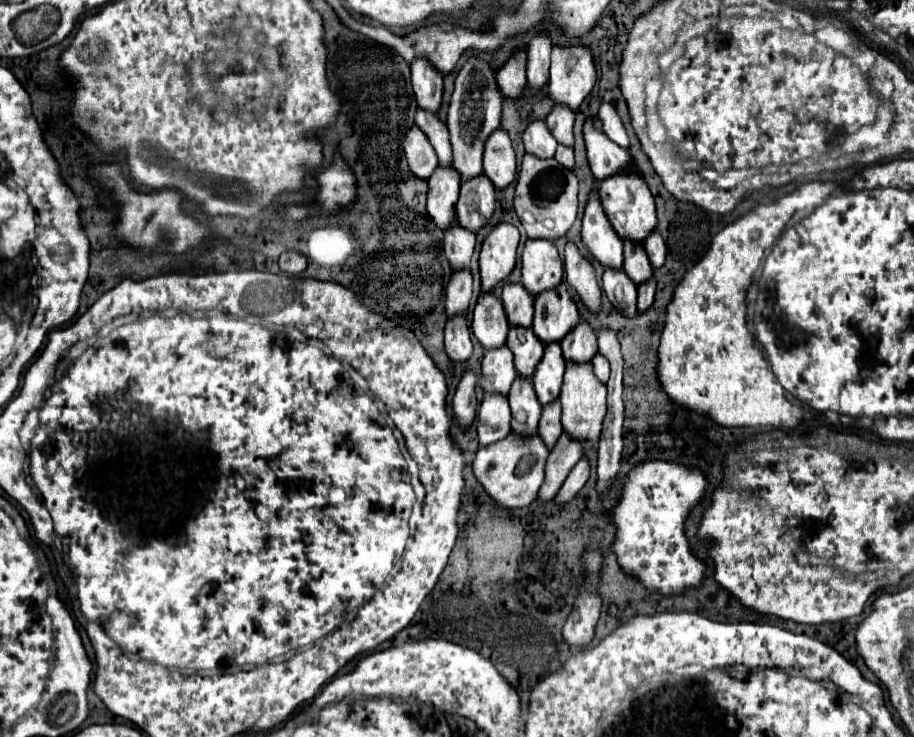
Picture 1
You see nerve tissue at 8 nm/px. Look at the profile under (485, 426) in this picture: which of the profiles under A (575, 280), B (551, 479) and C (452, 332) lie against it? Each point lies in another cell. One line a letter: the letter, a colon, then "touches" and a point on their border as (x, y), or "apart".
A: apart
B: apart
C: apart

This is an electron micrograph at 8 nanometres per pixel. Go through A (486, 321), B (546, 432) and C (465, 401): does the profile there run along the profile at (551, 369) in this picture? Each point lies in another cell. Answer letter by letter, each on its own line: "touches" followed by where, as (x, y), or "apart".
A: apart
B: touches (551, 403)
C: apart

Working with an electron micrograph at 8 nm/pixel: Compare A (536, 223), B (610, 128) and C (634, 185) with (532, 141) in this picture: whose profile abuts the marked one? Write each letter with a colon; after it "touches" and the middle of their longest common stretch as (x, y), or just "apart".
A: touches (538, 157)
B: apart
C: apart

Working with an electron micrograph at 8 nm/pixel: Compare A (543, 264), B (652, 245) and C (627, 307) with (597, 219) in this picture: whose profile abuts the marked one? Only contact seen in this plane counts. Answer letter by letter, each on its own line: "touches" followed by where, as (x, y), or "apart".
A: apart
B: apart
C: touches (614, 269)

